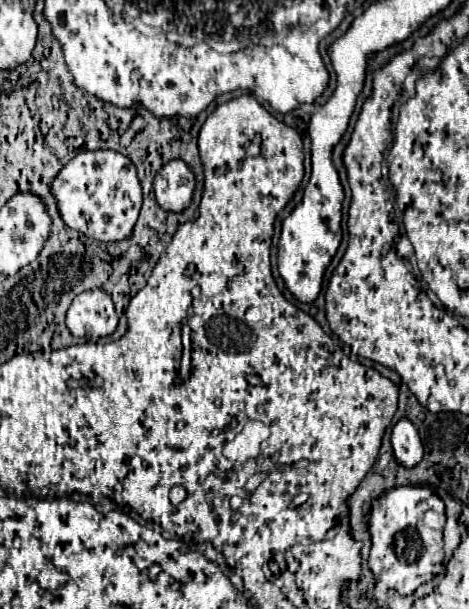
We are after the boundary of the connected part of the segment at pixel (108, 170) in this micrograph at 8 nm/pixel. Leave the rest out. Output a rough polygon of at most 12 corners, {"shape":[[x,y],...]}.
{"shape":[[83,151],[51,181],[61,219],[97,241],[131,235],[129,157]]}

